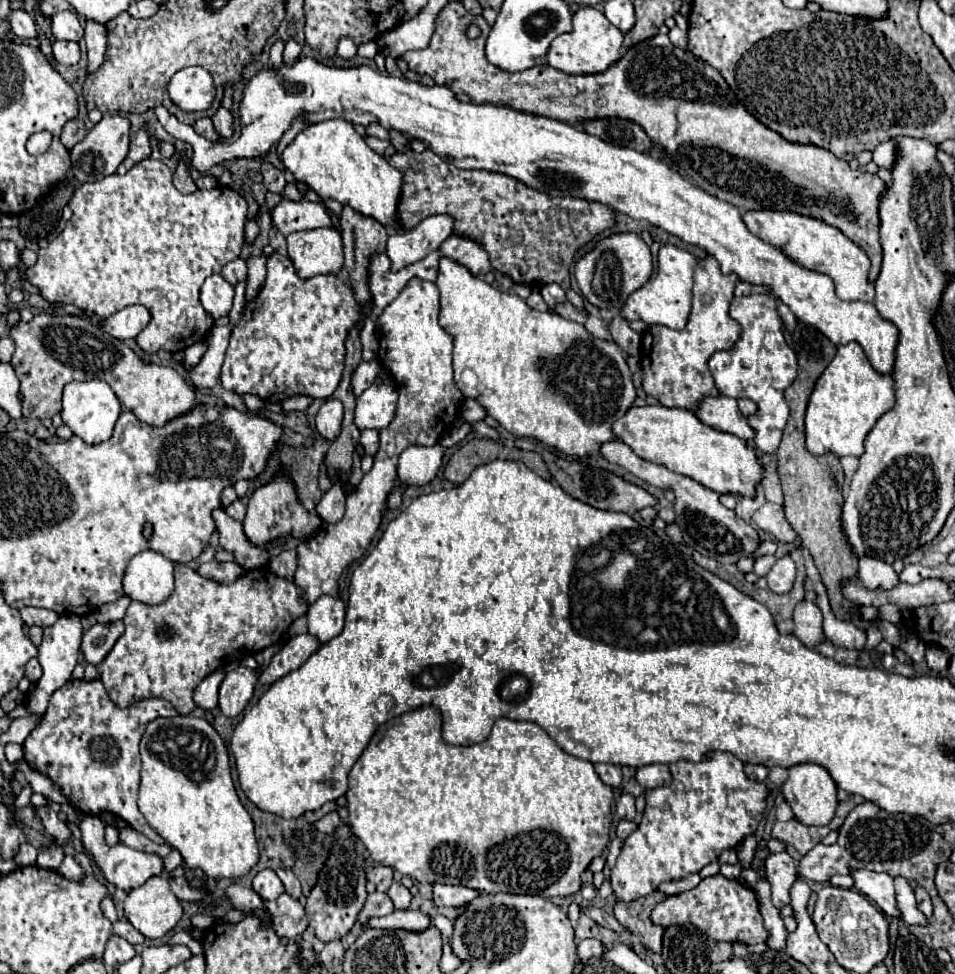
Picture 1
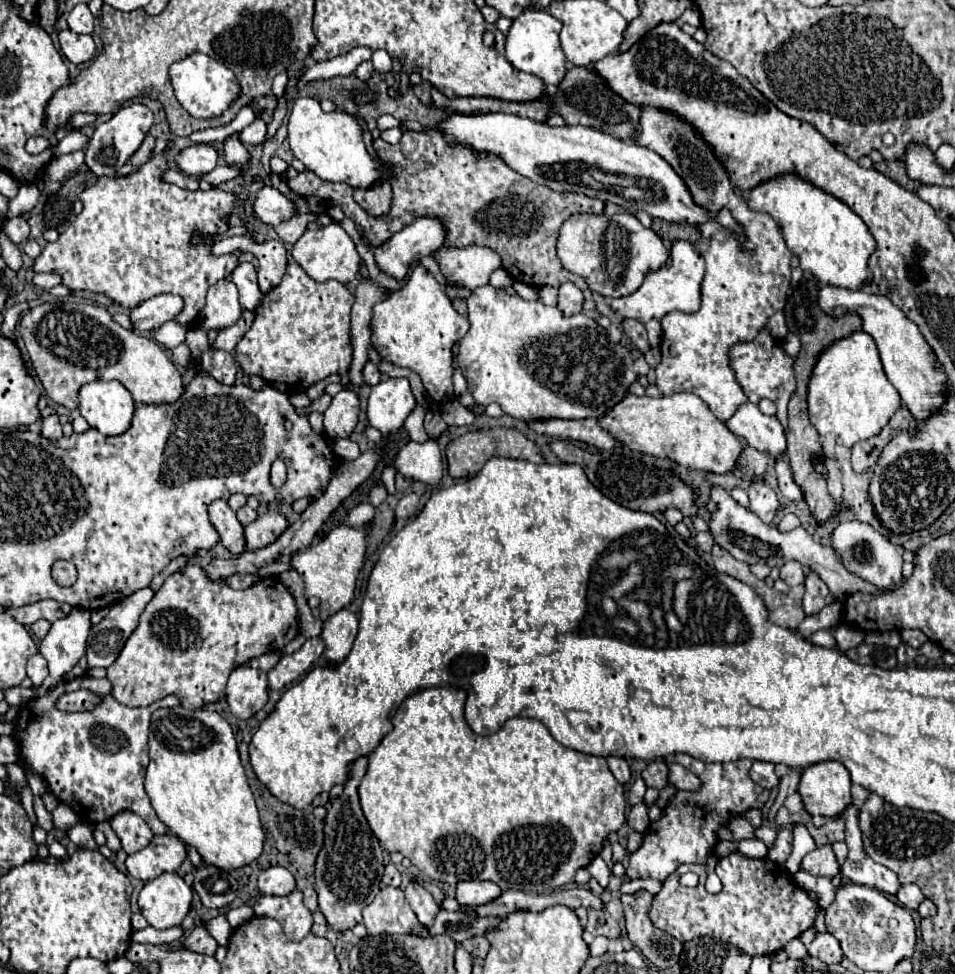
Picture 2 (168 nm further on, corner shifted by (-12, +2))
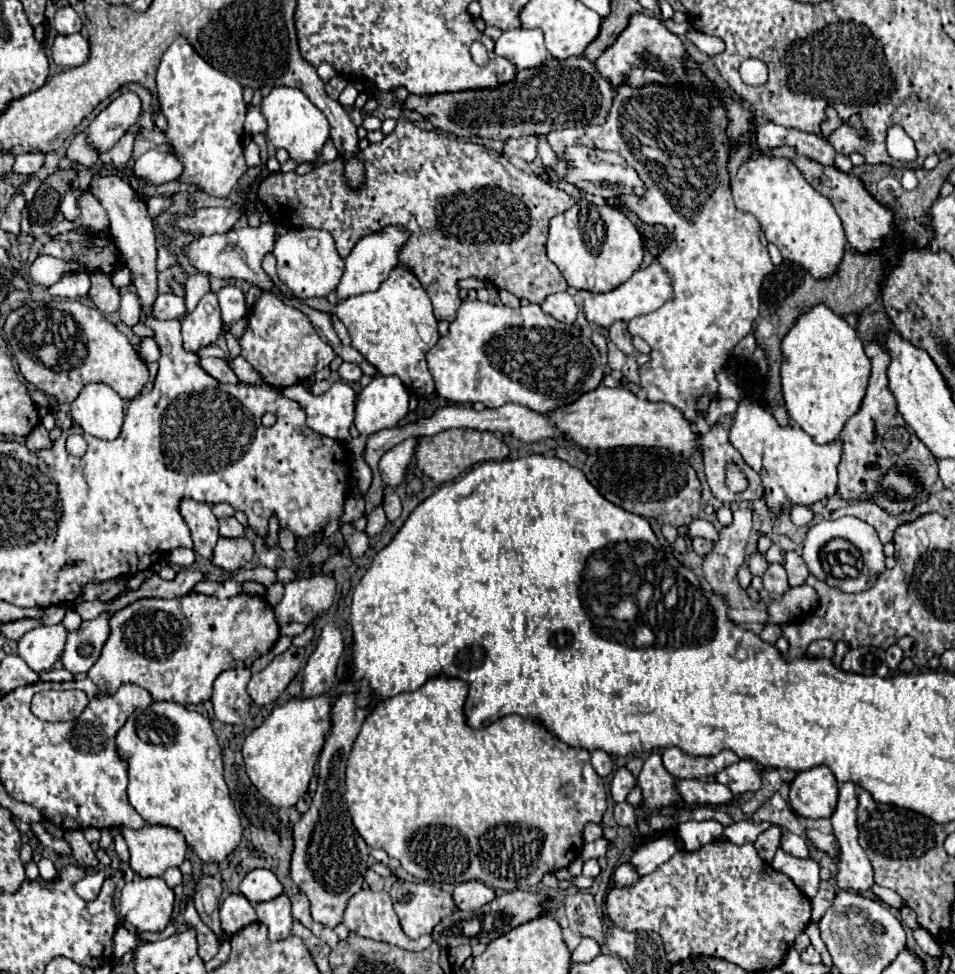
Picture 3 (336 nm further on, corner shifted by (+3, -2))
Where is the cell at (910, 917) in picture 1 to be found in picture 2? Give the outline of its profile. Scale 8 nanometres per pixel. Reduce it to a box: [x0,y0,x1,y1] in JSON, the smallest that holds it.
[897,883,925,911]

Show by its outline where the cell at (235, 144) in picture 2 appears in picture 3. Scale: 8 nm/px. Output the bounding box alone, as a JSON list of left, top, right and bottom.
[156,35,248,197]

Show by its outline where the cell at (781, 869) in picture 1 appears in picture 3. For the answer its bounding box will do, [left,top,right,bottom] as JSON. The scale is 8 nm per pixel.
[754,825,782,861]

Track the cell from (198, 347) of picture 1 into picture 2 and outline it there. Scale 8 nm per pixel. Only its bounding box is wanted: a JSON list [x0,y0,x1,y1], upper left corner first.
[211,311,253,351]

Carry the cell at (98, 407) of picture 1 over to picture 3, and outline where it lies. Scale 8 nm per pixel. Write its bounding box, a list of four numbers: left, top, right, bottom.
[72,383,124,439]

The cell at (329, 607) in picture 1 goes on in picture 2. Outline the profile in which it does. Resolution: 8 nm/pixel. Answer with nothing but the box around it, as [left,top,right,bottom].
[321,609,357,663]

